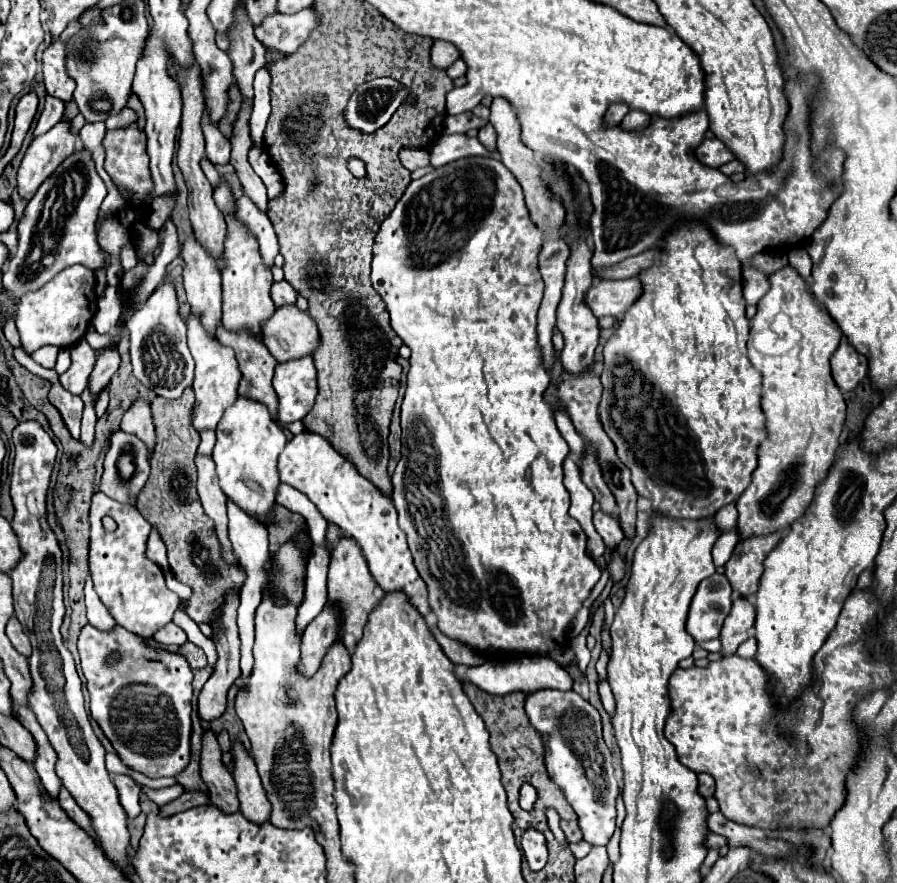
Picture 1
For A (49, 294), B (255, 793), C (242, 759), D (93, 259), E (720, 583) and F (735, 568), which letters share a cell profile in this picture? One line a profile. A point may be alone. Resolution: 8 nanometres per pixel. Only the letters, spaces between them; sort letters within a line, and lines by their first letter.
A
B C
D
E
F

